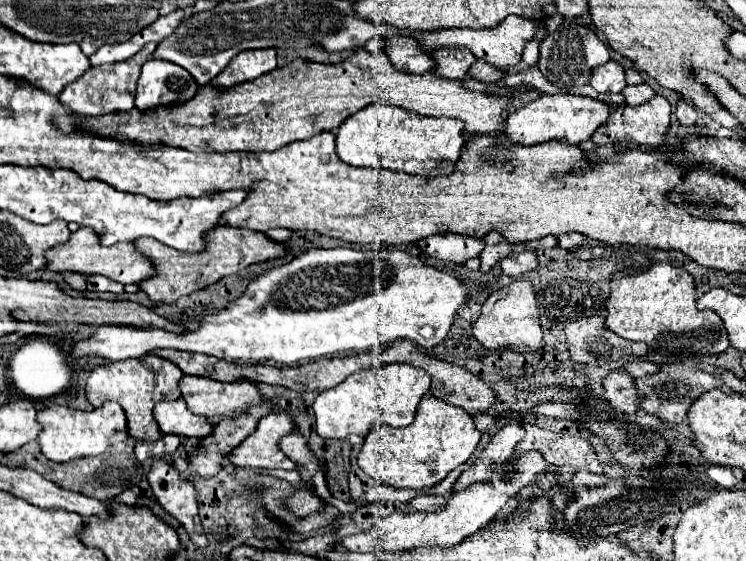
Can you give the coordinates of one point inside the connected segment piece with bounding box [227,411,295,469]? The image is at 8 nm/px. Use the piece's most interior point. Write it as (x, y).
(260, 449)

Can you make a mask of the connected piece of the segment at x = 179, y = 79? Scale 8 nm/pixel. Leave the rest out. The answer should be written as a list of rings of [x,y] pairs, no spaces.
[[[149,59],[137,81],[135,107],[155,109],[159,105],[171,105],[183,101],[183,97],[191,97],[197,87],[191,73],[183,67],[163,59]]]

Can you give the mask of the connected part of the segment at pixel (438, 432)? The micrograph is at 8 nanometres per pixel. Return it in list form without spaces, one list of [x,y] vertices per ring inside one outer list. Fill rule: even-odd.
[[[423,397],[417,407],[415,421],[405,429],[389,425],[377,425],[365,437],[365,445],[359,453],[359,467],[373,479],[395,489],[425,489],[433,487],[455,467],[463,465],[473,451],[481,433],[475,427],[473,417],[455,405],[439,401],[437,397]]]

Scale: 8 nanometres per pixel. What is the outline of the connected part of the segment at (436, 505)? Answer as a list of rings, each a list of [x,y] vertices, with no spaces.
[[[419,495],[409,503],[415,511],[425,511],[425,513],[433,513],[443,509],[445,499],[443,497],[435,497],[435,495]]]

